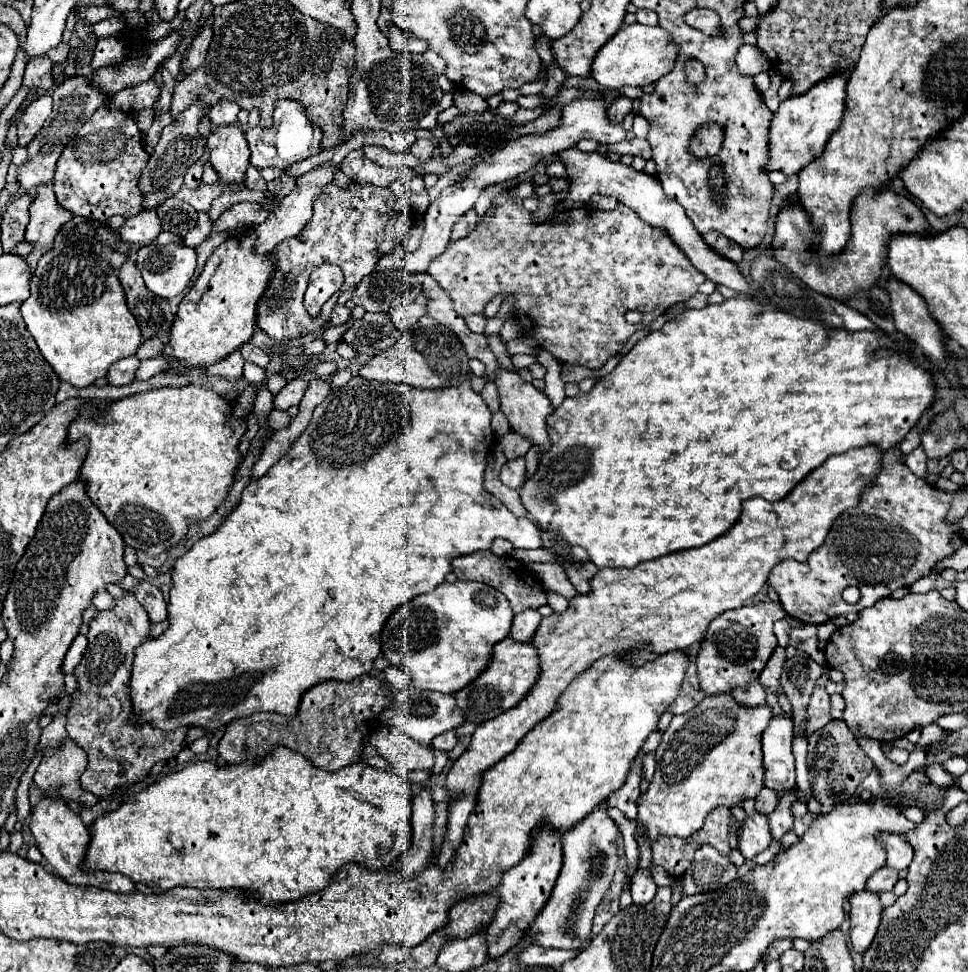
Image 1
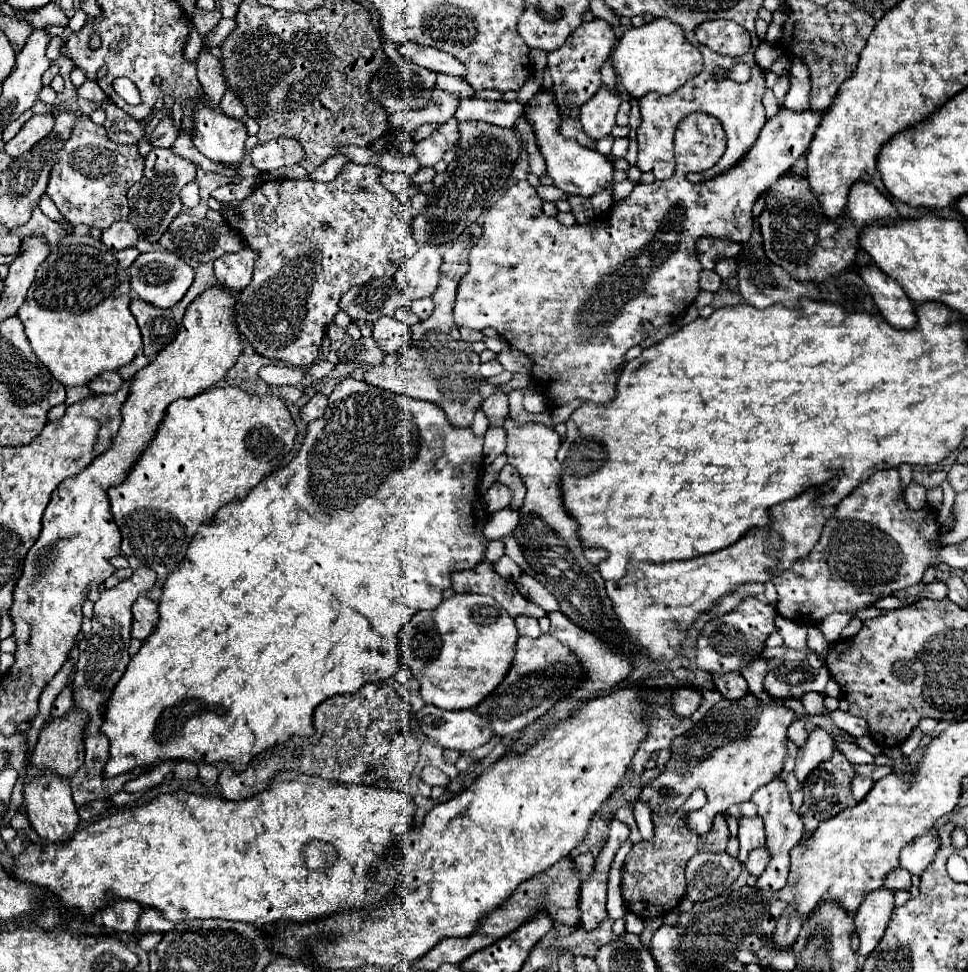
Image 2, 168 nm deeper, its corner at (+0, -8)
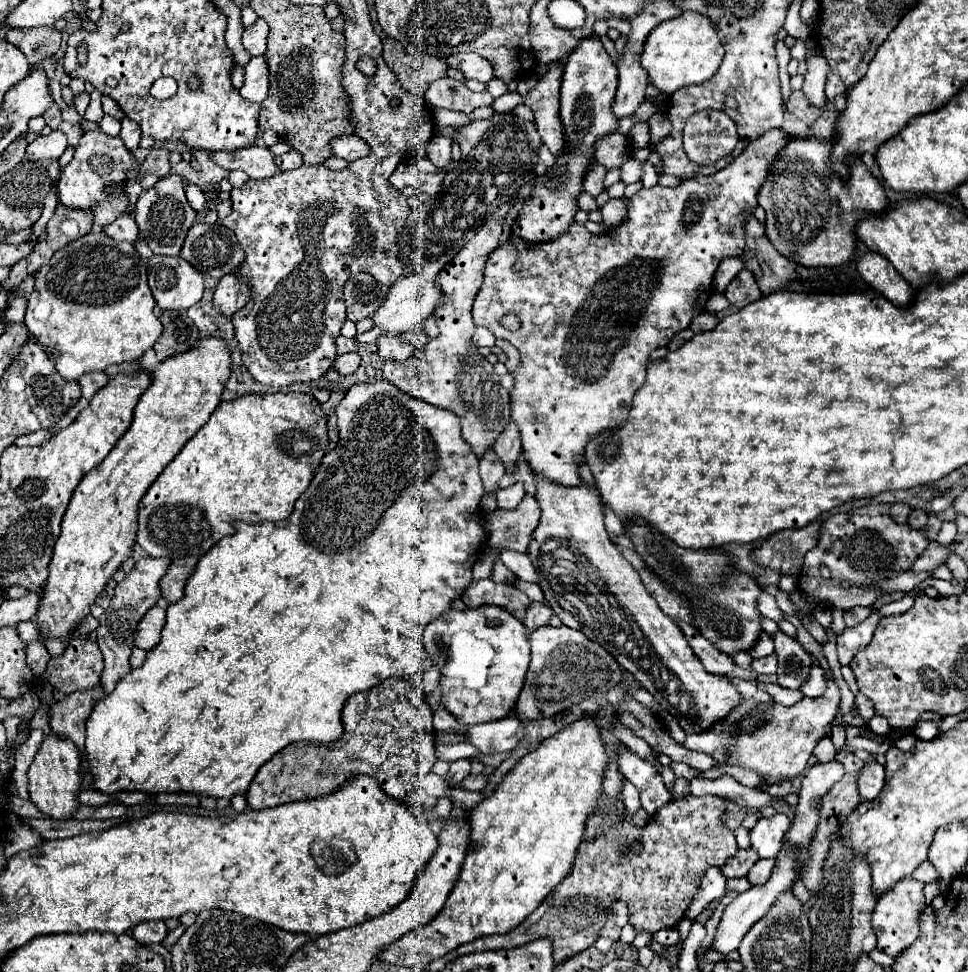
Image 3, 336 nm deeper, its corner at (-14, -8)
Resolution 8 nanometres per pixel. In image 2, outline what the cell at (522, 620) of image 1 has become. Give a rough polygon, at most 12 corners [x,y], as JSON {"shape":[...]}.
{"shape":[[535,617],[515,619],[519,635],[541,635]]}

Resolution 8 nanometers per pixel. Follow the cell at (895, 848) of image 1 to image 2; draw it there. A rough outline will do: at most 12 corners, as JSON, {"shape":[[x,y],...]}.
{"shape":[[933,827],[903,847],[901,867],[921,875],[939,845]]}

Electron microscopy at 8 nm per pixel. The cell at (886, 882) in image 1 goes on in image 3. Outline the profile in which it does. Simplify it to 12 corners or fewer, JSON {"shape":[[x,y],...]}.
{"shape":[[929,861],[919,865],[911,877],[921,883],[939,879],[935,867]]}

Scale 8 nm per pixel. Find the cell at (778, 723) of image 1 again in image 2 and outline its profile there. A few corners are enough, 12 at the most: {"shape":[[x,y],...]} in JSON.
{"shape":[[781,777],[753,801],[765,821],[769,863],[755,887],[787,885],[803,823]]}

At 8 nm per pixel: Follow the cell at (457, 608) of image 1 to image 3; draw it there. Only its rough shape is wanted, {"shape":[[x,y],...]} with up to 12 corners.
{"shape":[[499,605],[447,609],[423,633],[441,705],[503,719],[529,667],[525,625]]}

